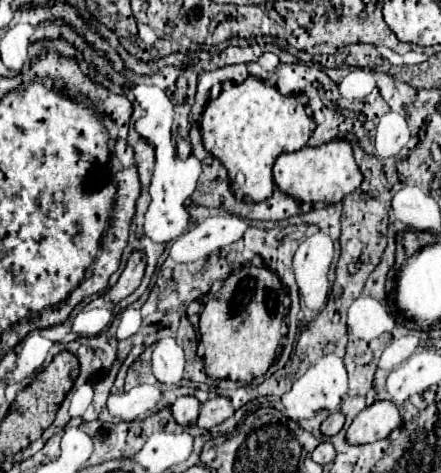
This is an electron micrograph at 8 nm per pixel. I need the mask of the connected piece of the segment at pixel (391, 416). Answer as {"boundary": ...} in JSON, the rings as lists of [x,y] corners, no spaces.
{"boundary":[[[380,400],[380,402],[374,402],[372,406],[366,406],[354,418],[354,422],[346,432],[346,440],[350,444],[376,442],[376,440],[388,438],[390,432],[400,424],[402,424],[402,418],[400,418],[398,406],[388,400]]]}

